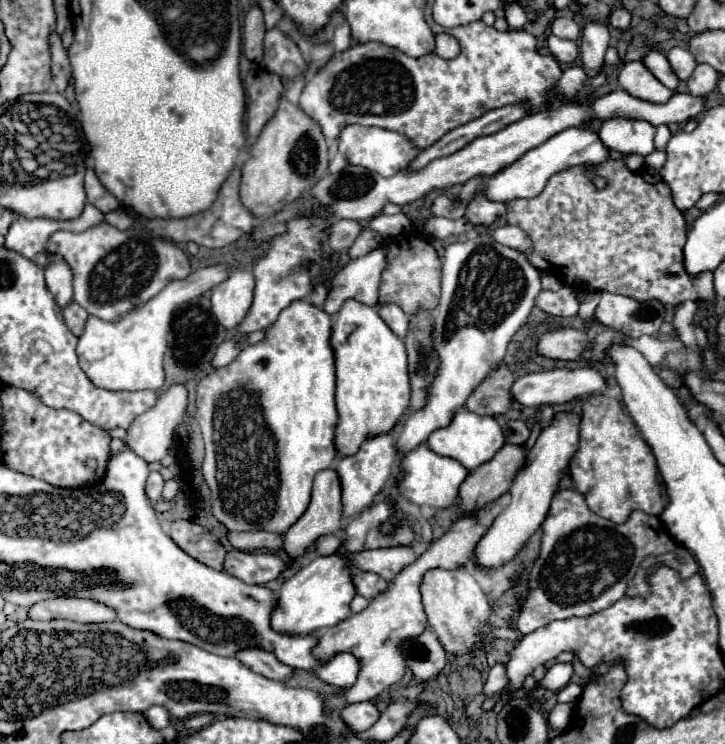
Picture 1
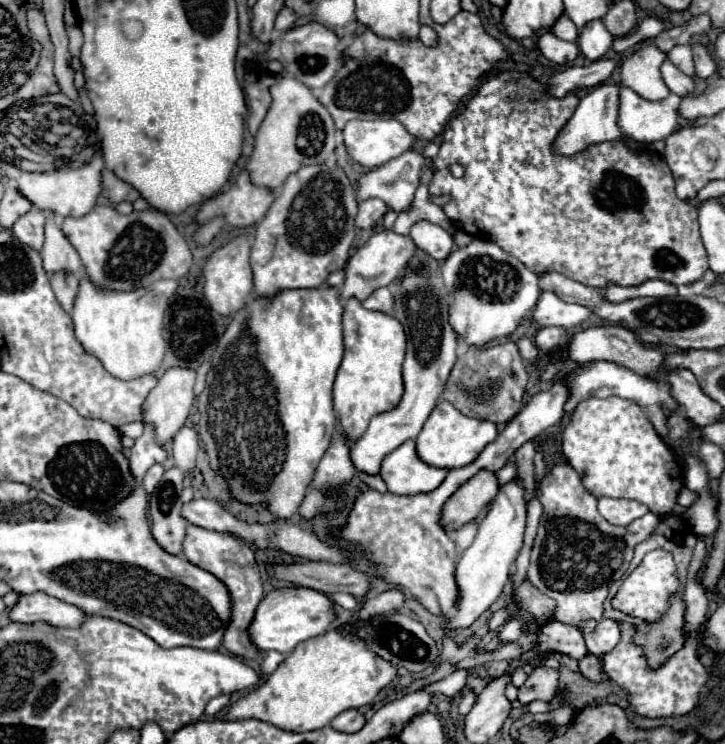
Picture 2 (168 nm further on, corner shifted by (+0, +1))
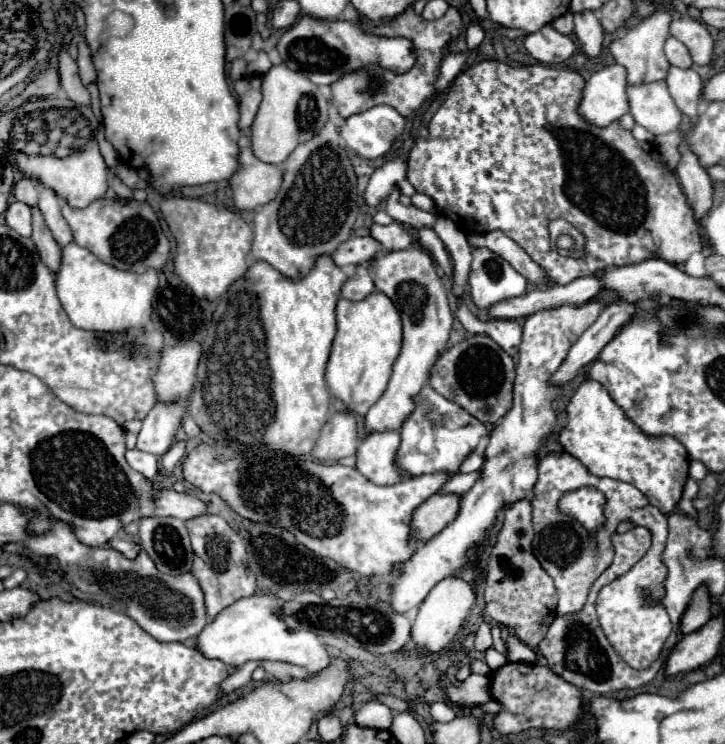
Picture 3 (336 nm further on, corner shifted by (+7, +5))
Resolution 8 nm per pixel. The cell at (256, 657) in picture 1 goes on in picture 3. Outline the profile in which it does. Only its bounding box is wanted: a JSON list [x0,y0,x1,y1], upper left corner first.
[186,515,256,621]

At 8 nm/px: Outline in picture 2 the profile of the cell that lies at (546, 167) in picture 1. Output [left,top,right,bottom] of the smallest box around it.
[553,83,619,155]

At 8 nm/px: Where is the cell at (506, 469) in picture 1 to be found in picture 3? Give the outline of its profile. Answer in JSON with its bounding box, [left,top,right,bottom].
[412,493,460,541]

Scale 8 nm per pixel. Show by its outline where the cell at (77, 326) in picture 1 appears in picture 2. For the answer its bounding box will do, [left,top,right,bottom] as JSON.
[49,271,79,311]

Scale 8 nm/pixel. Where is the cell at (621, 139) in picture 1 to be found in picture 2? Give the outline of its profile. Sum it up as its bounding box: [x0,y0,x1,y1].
[619,85,681,143]

